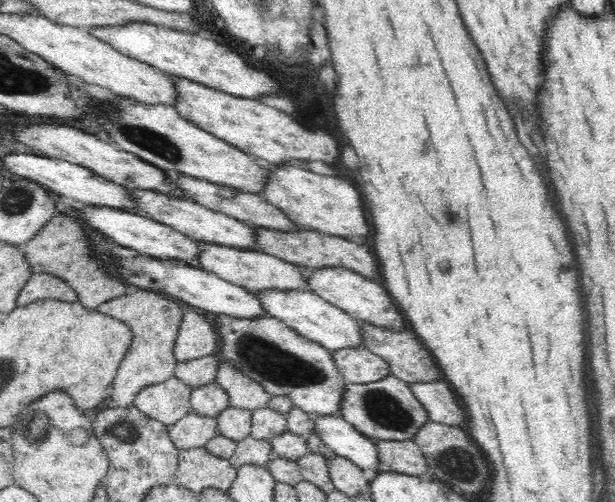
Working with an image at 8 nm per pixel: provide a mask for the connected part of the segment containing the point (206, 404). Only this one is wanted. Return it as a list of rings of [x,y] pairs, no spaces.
[[[211,383],[194,387],[190,396],[192,410],[198,414],[216,417],[226,407],[230,406],[228,393],[218,383]]]

